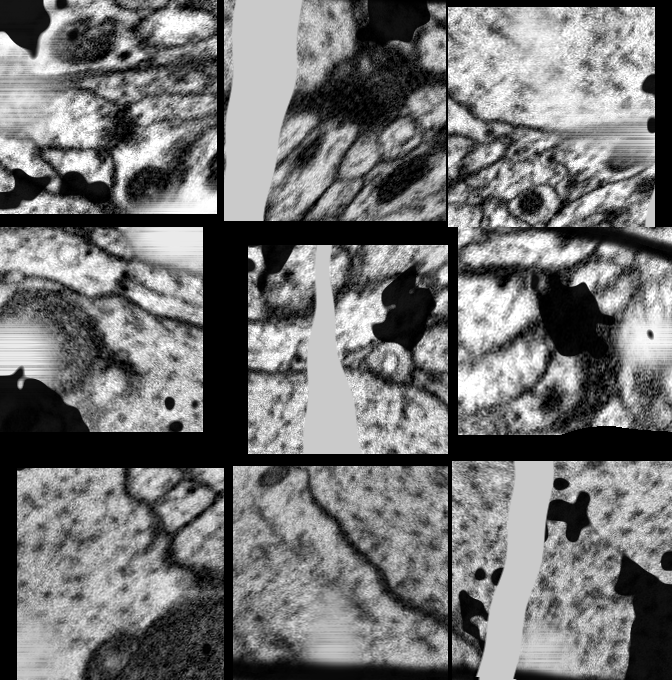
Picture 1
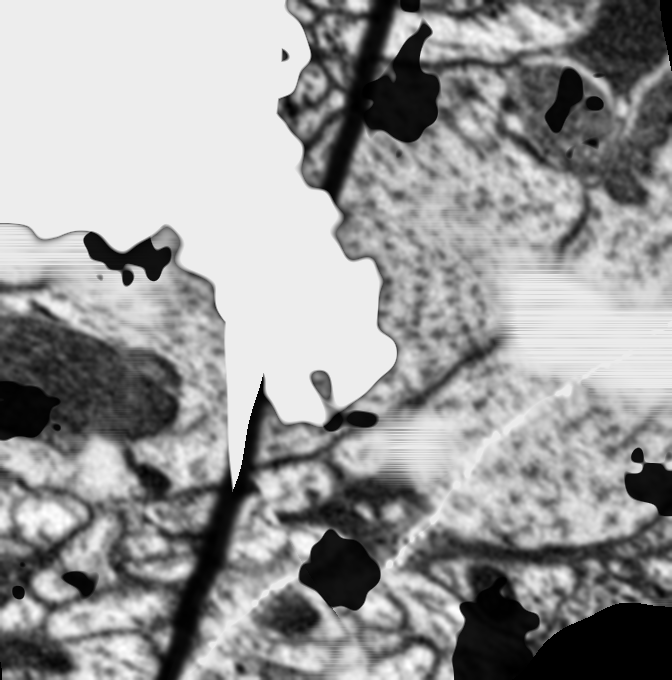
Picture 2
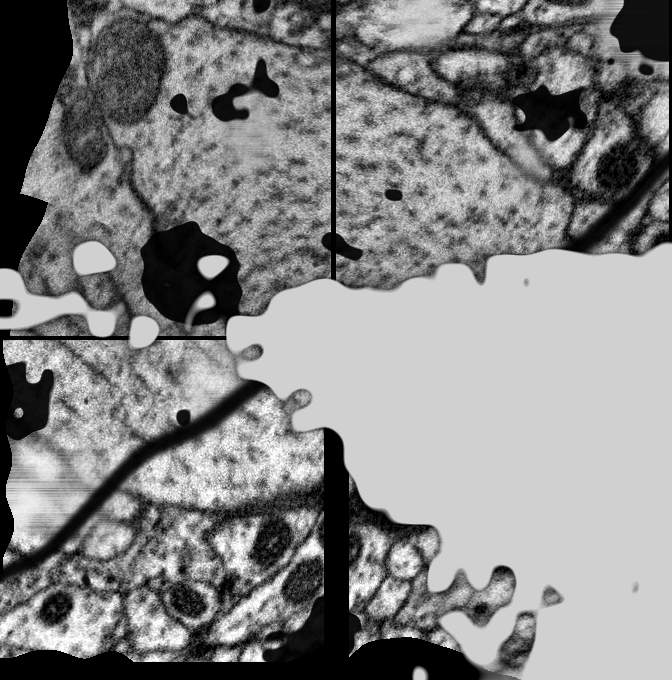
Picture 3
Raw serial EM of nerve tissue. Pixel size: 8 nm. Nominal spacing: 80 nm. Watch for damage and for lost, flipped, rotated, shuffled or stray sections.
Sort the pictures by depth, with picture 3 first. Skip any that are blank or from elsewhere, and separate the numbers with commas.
3, 1, 2

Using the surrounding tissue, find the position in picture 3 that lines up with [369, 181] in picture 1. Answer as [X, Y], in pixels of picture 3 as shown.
[419, 580]

